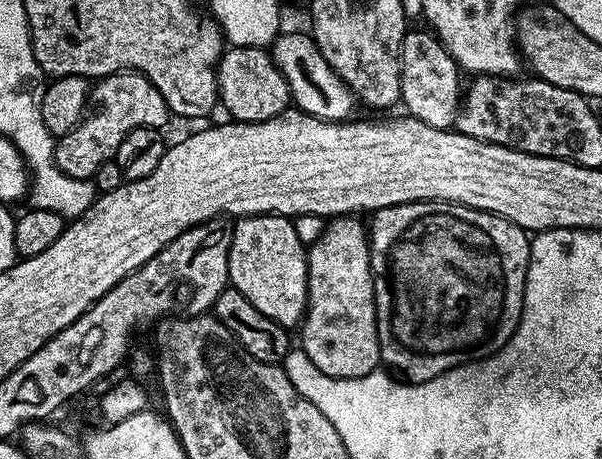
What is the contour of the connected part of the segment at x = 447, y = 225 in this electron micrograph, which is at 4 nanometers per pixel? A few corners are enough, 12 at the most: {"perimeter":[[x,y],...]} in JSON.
{"perimeter":[[455,202],[368,223],[381,361],[412,383],[521,322],[531,241]]}

